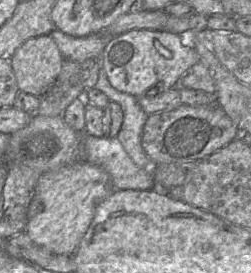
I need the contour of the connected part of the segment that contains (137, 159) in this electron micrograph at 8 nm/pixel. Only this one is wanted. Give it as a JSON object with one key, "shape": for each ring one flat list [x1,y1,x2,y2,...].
{"shape":[[101,57,101,69,99,71,99,76,98,76,98,80,97,80,97,83,95,85,95,88,98,89,99,91,103,92,108,97,108,99,110,101,116,102,121,106,121,109,122,109,122,112,123,112,123,122,122,122,122,125,121,125,121,129,120,129,118,135,115,138,106,138,106,137,103,137,103,136,102,137,94,137,94,136,85,134,83,132,82,136,81,136,80,146,79,146,79,151,80,151,79,160,83,160,83,161,87,161,89,163,95,164,95,165,99,166,100,168,102,168,104,171,106,171,108,173,108,175,110,176,110,179,112,181,114,189,116,189,116,190,152,190,155,186,153,174,152,174,152,171,150,170,151,167,152,167,152,162,148,158,148,156,145,154,145,152,142,148,142,144,141,144,143,128,144,128,144,125,145,125,149,115,147,115,142,110,142,108,139,106,136,97,129,95,129,94,126,94,126,93,123,93,123,92,120,92,120,91,118,91,118,90,116,90,115,88,112,87,112,85,110,84,110,82,107,78,107,75,105,73,104,68,102,67,102,57]]}

